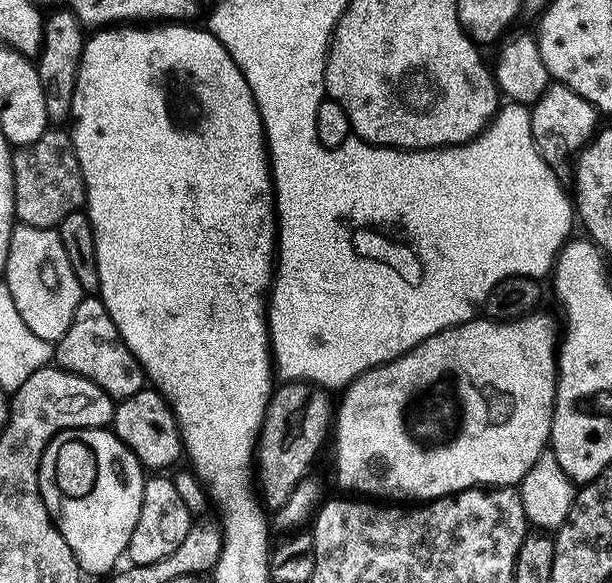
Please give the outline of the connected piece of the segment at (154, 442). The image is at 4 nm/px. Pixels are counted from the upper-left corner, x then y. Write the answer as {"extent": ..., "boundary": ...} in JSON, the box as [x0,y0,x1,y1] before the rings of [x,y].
{"extent":[111,389,184,473],"boundary":[[[144,389],[139,394],[122,400],[115,409],[111,424],[121,442],[151,473],[163,473],[184,456],[183,438],[176,417],[165,398],[154,389]]]}

